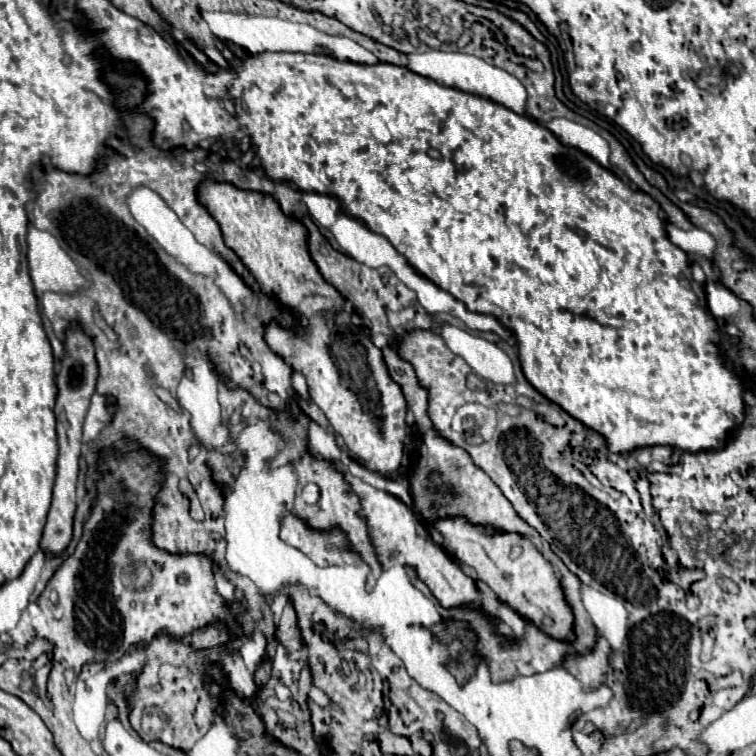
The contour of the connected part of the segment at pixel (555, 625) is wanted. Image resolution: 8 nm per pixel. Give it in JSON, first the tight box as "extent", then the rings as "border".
{"extent":[435,519,573,641],"border":[[[465,519],[437,521],[435,529],[453,549],[461,565],[465,569],[473,569],[471,573],[479,581],[487,583],[491,591],[501,599],[501,603],[509,605],[513,611],[533,621],[547,635],[561,641],[573,639],[573,613],[565,603],[559,579],[551,563],[543,559],[543,555],[529,539],[523,539],[515,533],[487,535],[481,527],[469,525]]]}

